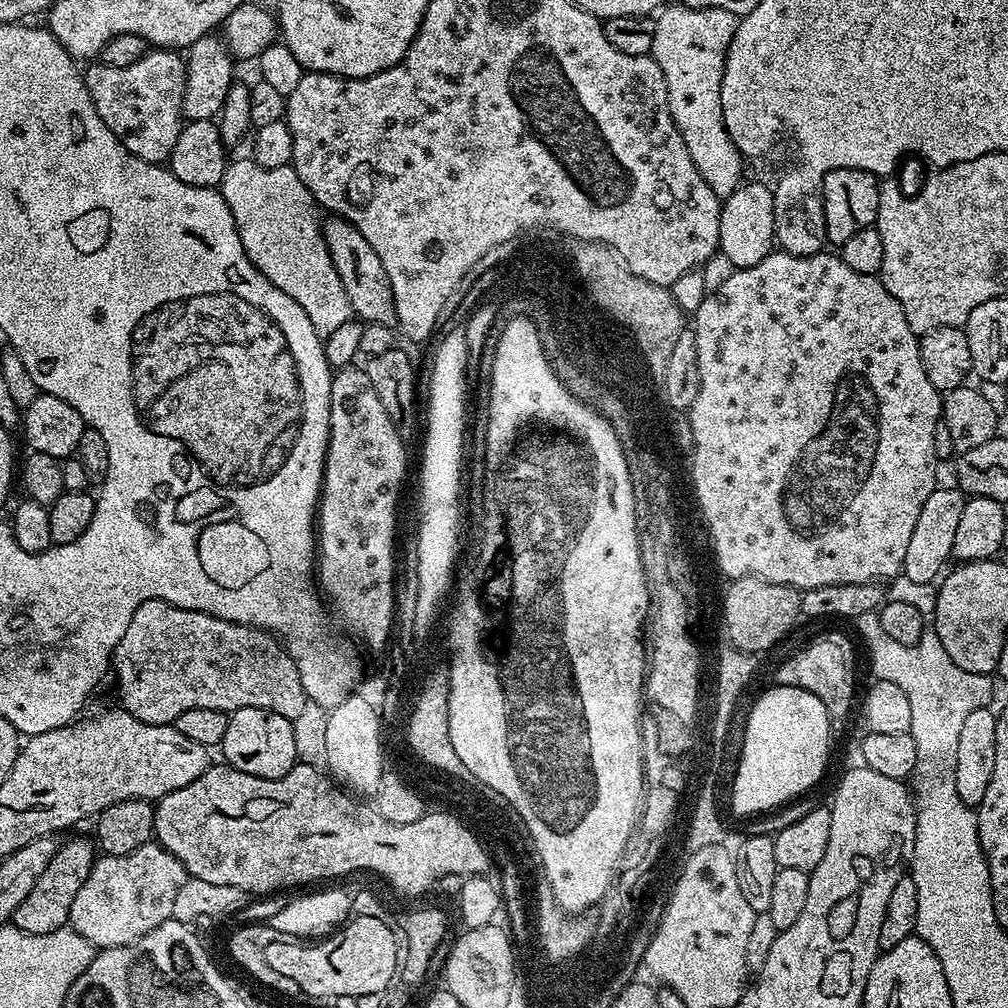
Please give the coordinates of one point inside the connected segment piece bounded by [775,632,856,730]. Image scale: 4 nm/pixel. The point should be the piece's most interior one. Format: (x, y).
(826, 667)

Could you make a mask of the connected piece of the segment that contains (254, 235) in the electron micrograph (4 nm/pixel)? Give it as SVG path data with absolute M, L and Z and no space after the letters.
M233 159L228 163L222 174L222 182L218 186L218 191L224 196L224 205L230 206L230 214L234 214L242 246L257 270L274 286L278 286L278 290L290 294L290 298L294 298L294 302L298 302L298 306L306 310L306 318L310 318L314 330L319 332L321 337L326 337L334 330L338 330L342 322L350 319L352 307L346 298L346 290L342 290L342 282L334 270L334 262L324 241L321 221L316 221L318 205L306 190L302 178L298 178L295 168L264 168L257 164L255 159L247 159Z

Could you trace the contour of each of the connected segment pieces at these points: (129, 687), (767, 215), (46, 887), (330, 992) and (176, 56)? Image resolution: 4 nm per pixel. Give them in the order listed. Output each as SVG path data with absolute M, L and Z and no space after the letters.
M147 600L142 602L142 606L138 606L138 610L134 610L134 618L130 618L130 626L126 626L118 646L112 651L110 664L114 669L114 676L116 672L116 688L120 691L119 707L134 714L134 718L138 718L138 722L146 722L147 724L175 725L178 714L186 714L186 710L222 710L231 714L240 708L274 710L274 714L282 714L282 718L294 721L309 702L306 690L302 690L302 680L298 678L298 666L294 666L294 662L288 656L284 645L273 635L265 632L263 628L251 628L245 624L235 624L198 610L186 610L165 600Z
M741 183L734 194L723 197L720 206L719 255L732 263L733 269L758 266L762 258L774 251L776 227L774 226L773 189L764 184Z
M68 840L57 847L55 854L50 858L49 865L34 883L30 894L14 911L10 921L11 927L22 930L26 934L50 934L68 924L70 906L74 906L74 898L78 894L78 890L81 888L82 882L86 882L92 864L98 858L93 841L88 840Z
M355 917L315 943L298 942L293 948L272 944L268 948L268 964L276 972L292 976L303 995L375 997L390 982L390 974L394 972L398 936L388 923L387 919Z
M149 50L134 66L119 68L92 62L83 69L84 84L98 110L98 118L124 141L126 150L151 164L164 164L178 142L182 127L182 94L186 82L185 57L176 50Z

